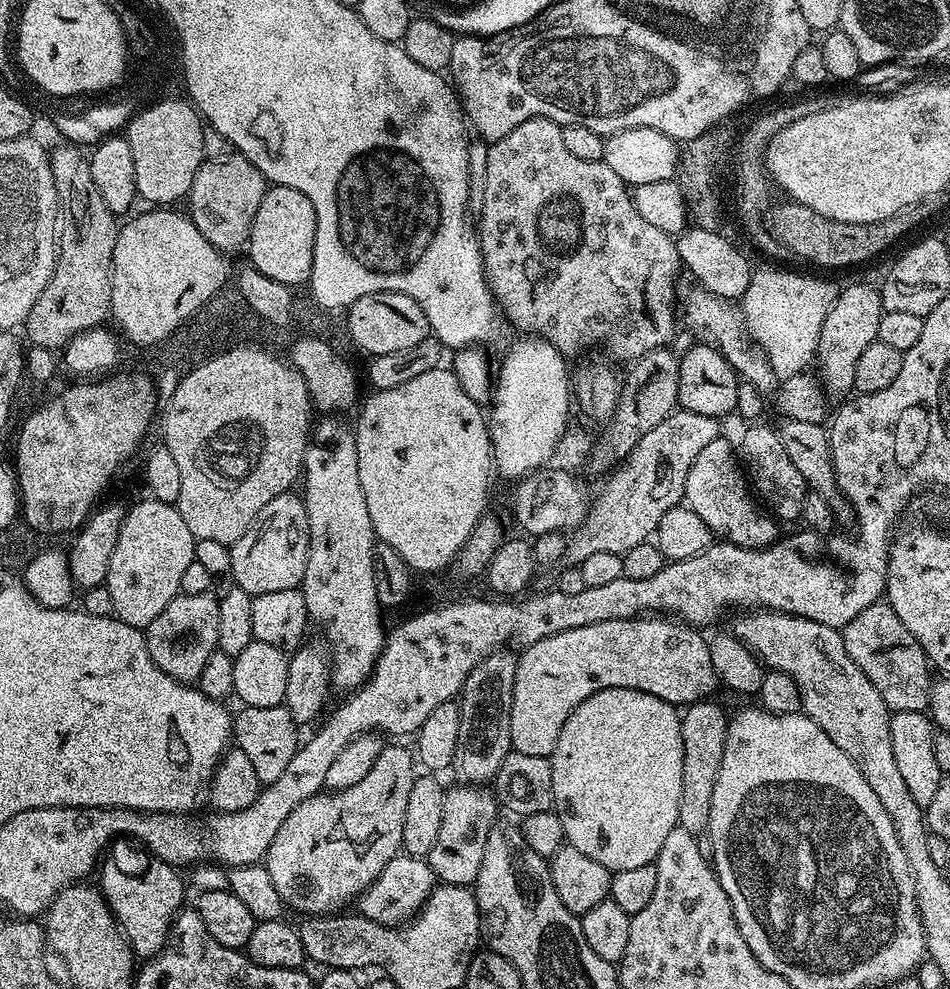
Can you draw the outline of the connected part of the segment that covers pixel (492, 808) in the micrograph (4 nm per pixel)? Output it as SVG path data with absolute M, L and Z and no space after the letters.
M457 783L456 788L449 787L445 791L446 806L442 806L442 826L438 830L438 838L427 854L427 862L433 870L435 879L443 884L475 885L478 870L482 870L482 854L486 854L486 838L493 824L497 823L496 808L498 801L491 787L475 784Z

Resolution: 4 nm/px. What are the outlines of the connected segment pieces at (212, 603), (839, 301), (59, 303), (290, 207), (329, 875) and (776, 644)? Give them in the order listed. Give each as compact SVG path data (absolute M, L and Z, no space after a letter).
M181 591L150 622L144 632L144 641L150 650L150 658L156 666L164 671L170 678L179 680L181 684L195 685L200 679L202 670L210 654L218 650L218 606L219 599L211 591L188 592Z
M848 284L836 293L836 300L826 313L826 322L822 322L822 334L818 334L816 347L817 365L824 367L824 386L827 391L840 396L843 392L853 391L854 370L858 367L858 357L862 350L874 342L878 334L878 322L885 312L880 301L879 291L868 284Z
M60 142L50 152L62 227L58 232L54 274L46 282L46 290L38 294L38 302L34 302L26 321L27 343L38 348L63 349L76 336L101 327L112 310L112 259L118 220L102 202L98 186L94 186L89 157L80 152L83 151L69 142Z
M290 186L269 187L248 235L246 252L252 255L251 267L266 274L266 278L274 278L274 282L289 286L307 285L312 279L315 237L316 215L314 206L310 206L310 198Z
M386 746L362 782L354 782L354 786L341 792L325 790L319 796L306 798L302 806L294 806L290 818L286 818L278 834L274 834L274 842L270 842L268 855L262 861L270 874L270 882L278 890L282 904L289 909L292 907L305 917L327 916L347 909L348 903L351 905L363 895L381 874L383 867L401 851L406 798L410 798L410 786L417 775L414 756L409 749L407 752L404 748Z
M748 610L733 622L731 635L745 645L756 656L765 669L786 674L798 686L800 706L804 715L810 717L822 730L826 730L826 738L846 754L862 770L862 778L870 782L870 790L874 790L882 806L889 810L896 808L915 809L917 804L910 794L901 771L898 770L897 759L891 746L890 724L893 713L882 702L882 694L874 690L874 685L858 666L854 666L854 658L846 654L843 635L830 626L822 626L822 622L810 622L810 618L798 618L785 612L767 610Z

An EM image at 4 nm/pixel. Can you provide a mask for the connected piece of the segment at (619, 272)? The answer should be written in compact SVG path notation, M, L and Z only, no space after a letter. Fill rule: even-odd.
M534 118L522 122L506 138L495 141L489 147L486 158L486 186L484 187L484 205L478 210L480 216L480 228L478 227L478 239L480 241L480 253L484 259L484 276L492 291L492 297L502 313L503 319L508 320L517 328L517 333L530 336L540 336L546 342L550 342L565 358L580 356L591 348L605 348L611 359L628 360L634 362L640 356L644 356L650 350L665 347L678 332L678 292L676 296L676 279L682 275L682 265L679 252L676 249L676 240L666 235L658 226L650 226L632 201L629 185L624 183L610 166L606 166L603 160L598 162L585 162L584 159L569 154L562 142L560 133L561 125L546 118Z

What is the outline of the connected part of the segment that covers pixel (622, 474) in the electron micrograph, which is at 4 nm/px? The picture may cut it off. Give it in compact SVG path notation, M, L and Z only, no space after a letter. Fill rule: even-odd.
M677 410L668 415L666 422L654 426L650 434L642 434L632 453L611 469L604 489L591 501L587 518L571 533L567 563L578 566L590 554L603 552L623 556L647 541L655 533L658 522L662 522L666 510L684 500L686 474L690 474L690 466L694 466L699 452L710 446L710 442L721 439L720 424L715 416Z

